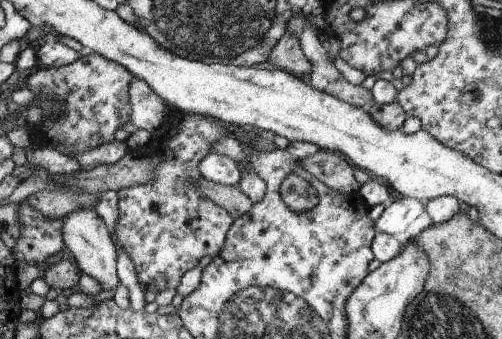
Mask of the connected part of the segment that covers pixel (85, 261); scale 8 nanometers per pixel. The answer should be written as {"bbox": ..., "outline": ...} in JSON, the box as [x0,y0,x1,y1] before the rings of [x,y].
{"bbox":[61,209,119,291],"outline":[[[81,209],[81,211],[72,211],[63,216],[63,227],[61,227],[61,237],[64,248],[73,255],[75,265],[80,273],[85,273],[95,279],[101,285],[101,291],[116,289],[119,281],[116,276],[116,255],[115,248],[105,223],[94,211]]]}

